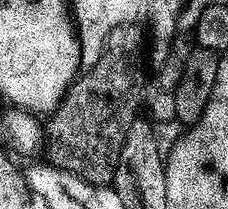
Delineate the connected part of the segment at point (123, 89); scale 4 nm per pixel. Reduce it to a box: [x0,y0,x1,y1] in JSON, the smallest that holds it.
[46,24,146,185]

